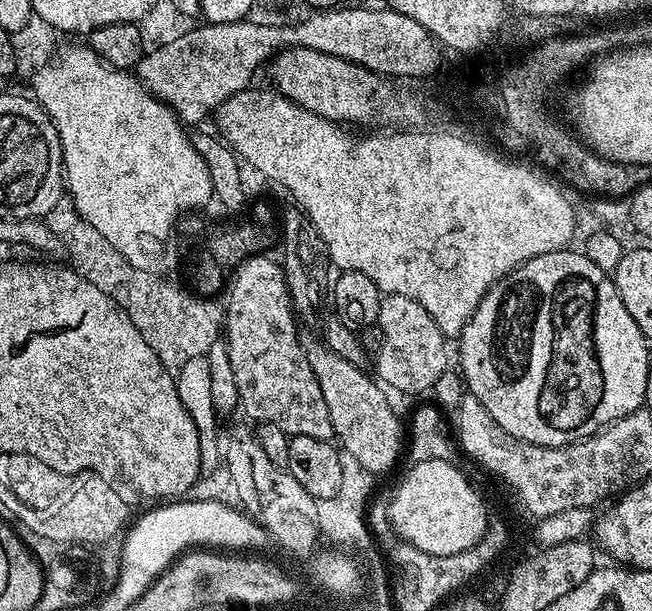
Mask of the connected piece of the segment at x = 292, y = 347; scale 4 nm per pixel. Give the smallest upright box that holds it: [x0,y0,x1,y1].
[226,254,333,441]

